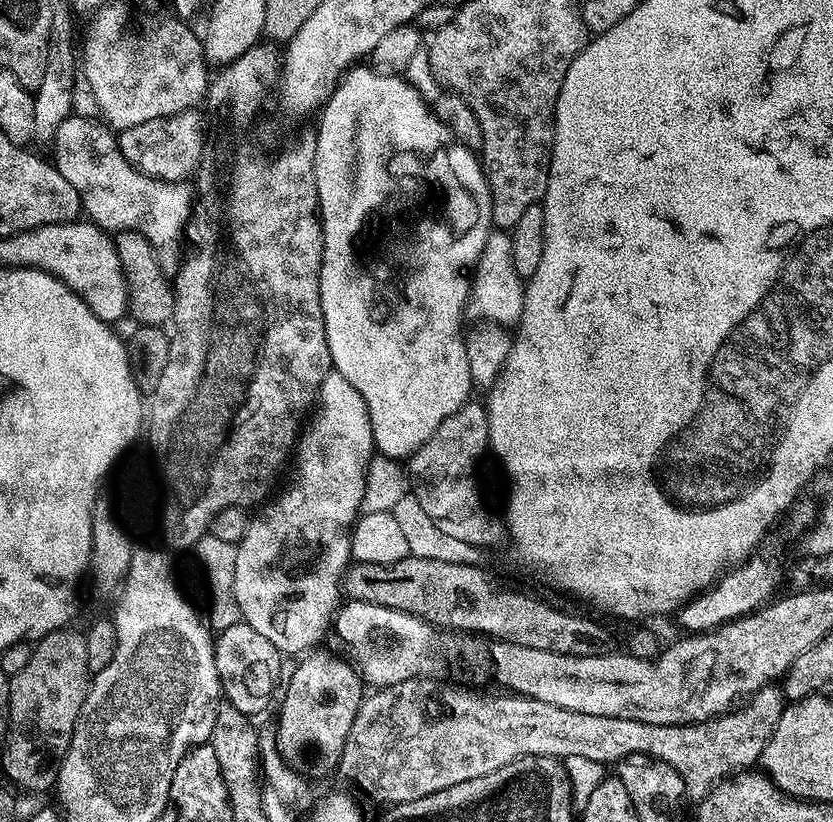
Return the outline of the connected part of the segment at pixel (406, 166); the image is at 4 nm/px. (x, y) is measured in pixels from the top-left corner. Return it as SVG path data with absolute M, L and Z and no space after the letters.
M352 66L341 76L340 83L336 85L336 89L328 97L328 101L322 105L321 112L324 113L320 116L320 128L317 127L315 129L316 185L318 186L318 198L320 199L318 215L320 217L320 228L324 232L324 253L322 254L322 262L320 263L320 305L322 306L322 314L324 315L324 330L326 332L328 349L330 350L330 358L332 359L332 368L338 374L342 374L342 378L346 378L346 382L350 382L350 386L354 386L354 390L358 390L358 394L362 394L362 402L366 402L368 413L370 414L372 442L375 451L379 455L388 456L391 460L404 462L427 442L434 432L438 430L438 426L446 421L446 418L449 418L460 407L467 404L473 395L471 392L474 392L474 385L470 378L470 362L466 358L466 346L464 345L465 333L462 331L462 328L460 332L460 323L464 320L464 307L469 307L470 304L470 273L480 261L480 255L486 246L486 238L494 230L492 223L492 191L488 185L488 179L484 177L484 166L478 159L477 153L462 142L458 142L456 135L448 129L447 124L444 124L435 116L432 112L431 103L420 96L415 86L408 83L403 75L391 72L378 72L371 66L360 67L362 66Z

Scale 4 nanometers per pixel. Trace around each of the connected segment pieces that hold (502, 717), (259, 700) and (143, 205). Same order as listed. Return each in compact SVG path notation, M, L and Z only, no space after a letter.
M417 678L415 680L407 680L406 682L398 682L391 684L385 688L375 689L371 694L365 695L360 702L360 709L354 718L354 726L350 726L350 734L346 738L346 746L342 750L342 758L340 759L339 775L344 775L352 784L357 784L370 799L376 804L384 804L380 806L391 806L394 804L409 804L418 798L426 798L426 794L438 794L438 790L446 790L446 786L458 786L458 782L470 782L474 778L482 778L482 774L494 774L494 770L502 770L502 766L506 766L510 762L514 762L523 756L555 756L563 758L565 756L573 756L579 754L582 758L594 758L594 762L605 766L615 765L617 760L626 758L630 754L642 754L643 756L653 756L662 762L666 762L670 766L674 766L674 770L678 770L678 774L684 783L685 793L689 797L694 798L693 801L699 802L716 787L717 784L727 781L729 778L751 769L753 765L759 761L762 750L766 746L766 742L770 738L770 734L774 734L774 726L778 726L778 718L782 718L786 701L784 693L779 687L769 686L761 692L753 695L743 706L737 707L735 710L716 717L714 720L707 720L701 724L679 724L678 726L654 726L646 722L638 722L637 720L623 720L622 718L602 718L594 714L578 714L574 710L566 710L562 706L550 706L550 702L538 702L529 696L517 696L515 694L500 694L504 696L483 696L480 692L463 692L460 688L451 688L450 685L444 684L439 688L436 685L437 681L432 678Z
M238 623L226 626L215 637L214 666L218 666L220 691L227 703L249 718L256 715L272 700L272 691L276 688L276 679L280 676L282 653L270 642L270 638L258 634L254 626Z
M79 114L70 115L50 136L50 159L58 174L78 190L83 215L112 234L142 234L157 250L181 243L184 225L192 208L193 189L184 182L156 180L133 168L116 147L116 136L108 125L96 120Z

